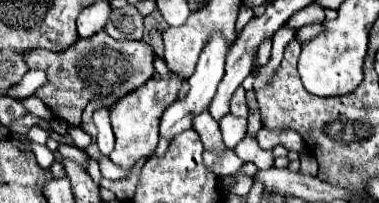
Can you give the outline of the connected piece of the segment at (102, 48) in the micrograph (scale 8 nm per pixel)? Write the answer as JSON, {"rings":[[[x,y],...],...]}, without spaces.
{"rings":[[[104,31],[96,33],[90,39],[78,39],[76,45],[62,53],[46,49],[22,53],[30,69],[42,69],[48,73],[48,83],[40,87],[34,95],[42,99],[58,119],[70,125],[80,125],[82,111],[90,101],[104,99],[112,105],[126,93],[144,85],[154,75],[156,57],[152,47],[148,47],[144,41],[118,41]]]}

